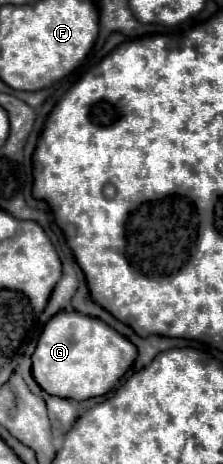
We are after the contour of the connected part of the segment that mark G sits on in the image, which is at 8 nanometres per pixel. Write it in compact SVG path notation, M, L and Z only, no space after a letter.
M60 311L44 325L32 355L32 375L46 393L82 401L108 393L126 375L134 359L134 343L104 321L78 311Z

